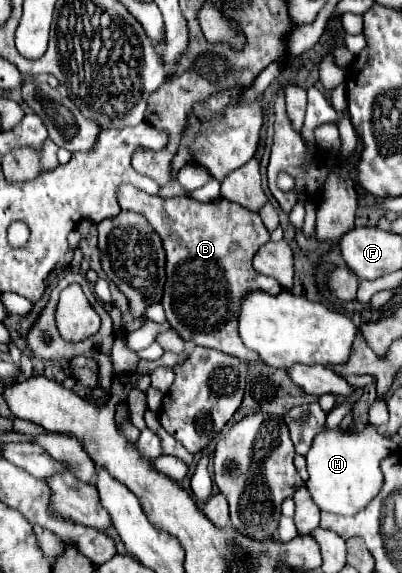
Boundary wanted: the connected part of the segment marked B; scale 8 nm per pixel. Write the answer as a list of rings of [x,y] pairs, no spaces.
[[[122,184],[122,188],[118,188],[118,204],[124,210],[134,210],[144,214],[164,242],[166,286],[164,286],[162,306],[166,310],[170,326],[178,332],[178,336],[190,346],[194,344],[194,346],[214,348],[246,362],[258,362],[260,360],[258,354],[250,352],[250,348],[246,348],[238,336],[238,308],[242,304],[242,296],[246,296],[246,292],[252,290],[262,290],[274,296],[282,292],[282,286],[274,278],[266,278],[252,268],[254,252],[270,240],[270,232],[264,228],[260,216],[226,198],[216,198],[212,202],[198,202],[192,198],[178,198],[178,196],[160,198],[160,196],[150,196],[130,184]]]

